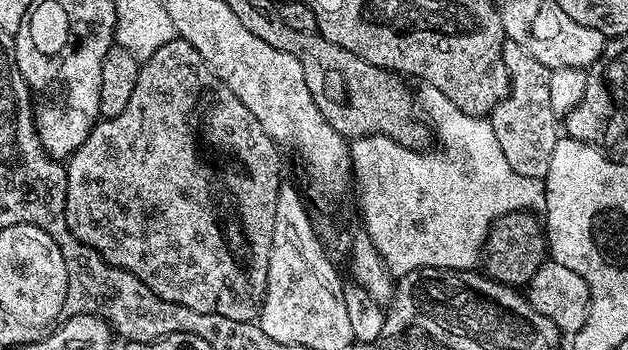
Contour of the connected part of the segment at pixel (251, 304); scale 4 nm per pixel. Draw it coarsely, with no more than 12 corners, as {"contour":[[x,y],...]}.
{"contour":[[179,38],[67,157],[83,247],[260,315],[281,149]]}

